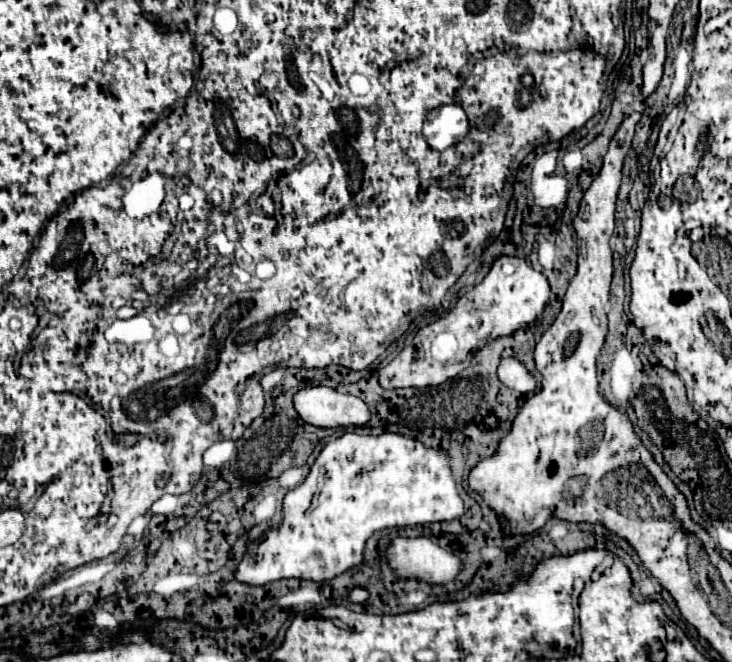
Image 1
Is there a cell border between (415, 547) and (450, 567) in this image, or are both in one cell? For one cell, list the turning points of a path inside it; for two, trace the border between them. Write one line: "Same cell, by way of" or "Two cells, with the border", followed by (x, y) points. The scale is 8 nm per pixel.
Same cell, by way of (430, 565)

